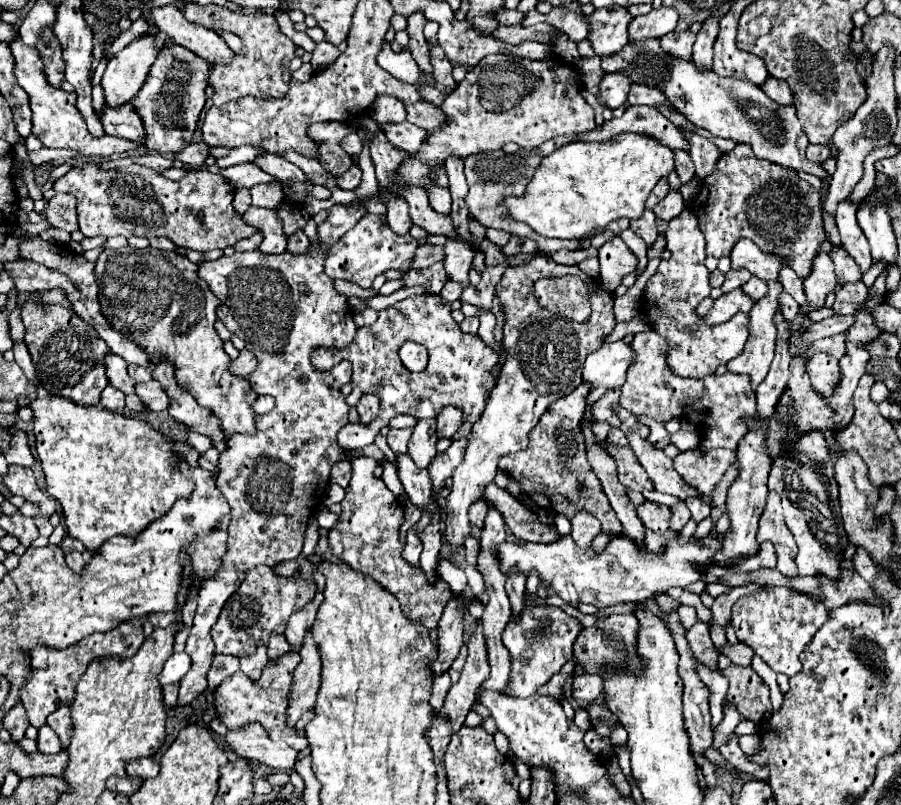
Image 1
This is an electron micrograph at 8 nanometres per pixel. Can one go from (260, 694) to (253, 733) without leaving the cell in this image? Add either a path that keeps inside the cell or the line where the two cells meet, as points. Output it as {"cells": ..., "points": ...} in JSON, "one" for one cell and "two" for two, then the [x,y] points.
{"cells":"two","points":[[229,731],[236,731],[245,725],[258,723],[267,730],[272,740],[288,742],[289,746],[299,753]]}

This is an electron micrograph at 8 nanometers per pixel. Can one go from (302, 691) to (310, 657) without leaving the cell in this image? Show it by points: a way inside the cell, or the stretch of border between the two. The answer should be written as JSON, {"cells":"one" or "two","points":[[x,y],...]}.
{"cells":"one","points":[[310,674]]}

